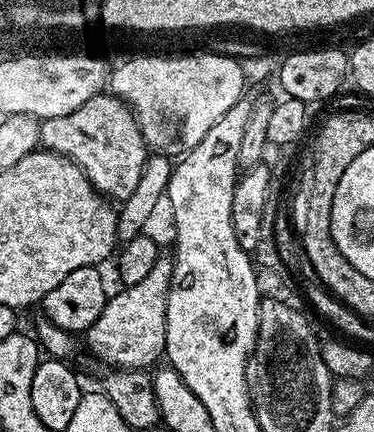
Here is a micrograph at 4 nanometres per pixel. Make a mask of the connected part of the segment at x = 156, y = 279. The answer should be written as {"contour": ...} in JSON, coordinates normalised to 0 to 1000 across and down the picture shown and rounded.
{"contour":[[[430,588],[422,606],[412,606],[412,625],[380,644],[380,653],[324,664],[316,681],[289,688],[273,727],[262,727],[262,745],[241,755],[230,771],[235,806],[299,856],[396,856],[420,840],[417,831],[439,824],[444,792],[444,699],[449,697],[449,655],[460,641],[463,595]]]}

